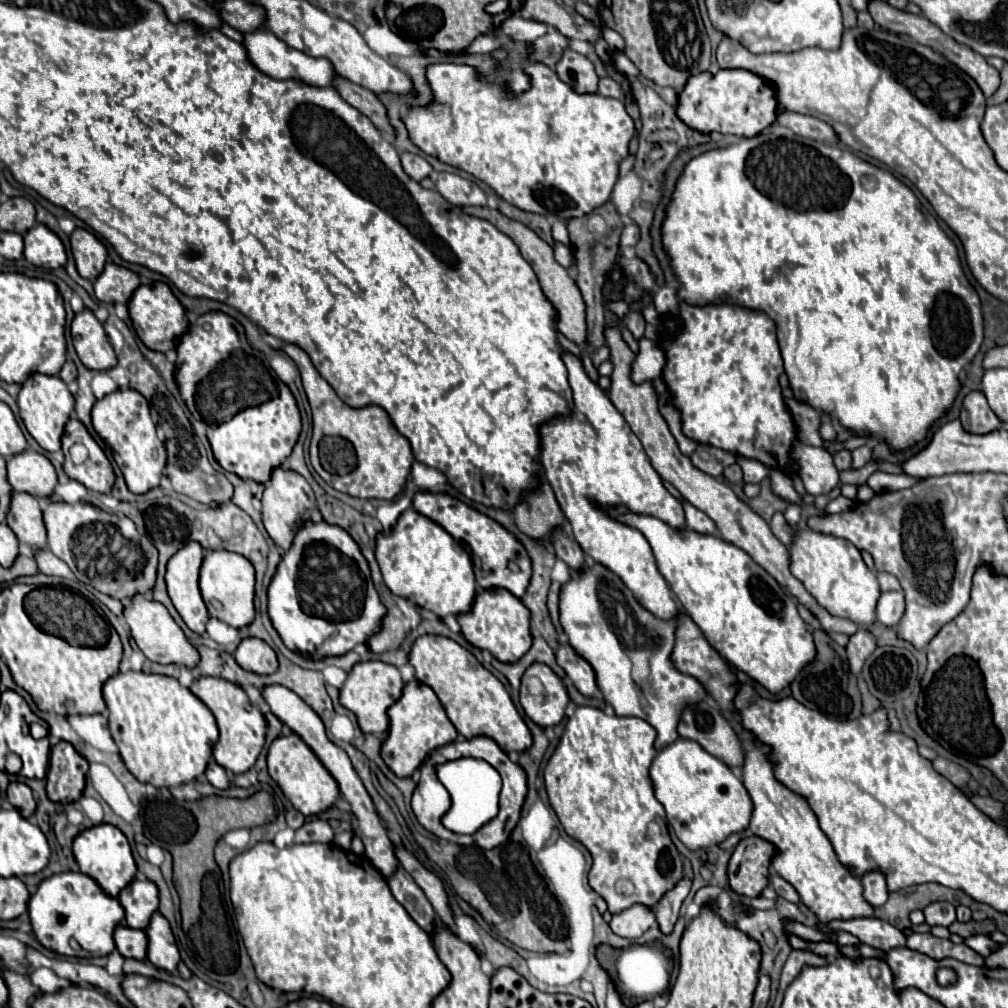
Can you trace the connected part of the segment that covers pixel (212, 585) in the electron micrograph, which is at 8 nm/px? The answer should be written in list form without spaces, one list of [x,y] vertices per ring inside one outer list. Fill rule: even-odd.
[[[217,550],[211,554],[205,554],[203,566],[201,566],[201,578],[199,578],[201,594],[207,604],[207,610],[213,618],[233,626],[243,628],[253,622],[255,610],[253,610],[253,588],[255,588],[255,570],[247,558],[235,552]]]

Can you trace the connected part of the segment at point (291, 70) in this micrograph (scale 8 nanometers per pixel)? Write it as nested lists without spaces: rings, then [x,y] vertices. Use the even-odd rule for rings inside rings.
[[[257,30],[257,32],[251,32],[251,34],[245,34],[245,48],[249,52],[249,58],[251,62],[261,70],[265,72],[267,76],[275,78],[275,80],[299,80],[303,84],[311,84],[311,86],[317,86],[317,88],[327,88],[327,86],[333,86],[331,80],[335,80],[335,70],[331,68],[331,62],[325,60],[325,58],[311,58],[291,46],[287,46],[283,40],[279,40],[273,32],[267,32],[267,30]]]

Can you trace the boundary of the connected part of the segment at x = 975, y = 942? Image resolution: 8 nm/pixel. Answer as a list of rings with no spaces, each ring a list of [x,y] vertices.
[[[971,936],[971,938],[965,938],[965,944],[975,952],[979,952],[981,956],[989,956],[997,948],[997,944],[989,936]]]

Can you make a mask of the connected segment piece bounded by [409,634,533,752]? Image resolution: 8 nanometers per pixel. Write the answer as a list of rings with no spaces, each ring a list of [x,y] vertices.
[[[431,634],[419,636],[411,646],[409,664],[415,668],[415,678],[433,688],[449,720],[461,736],[493,738],[505,752],[523,752],[533,744],[531,734],[523,718],[519,716],[515,704],[511,702],[505,686],[489,670],[485,670],[469,650],[461,648],[455,640]]]

